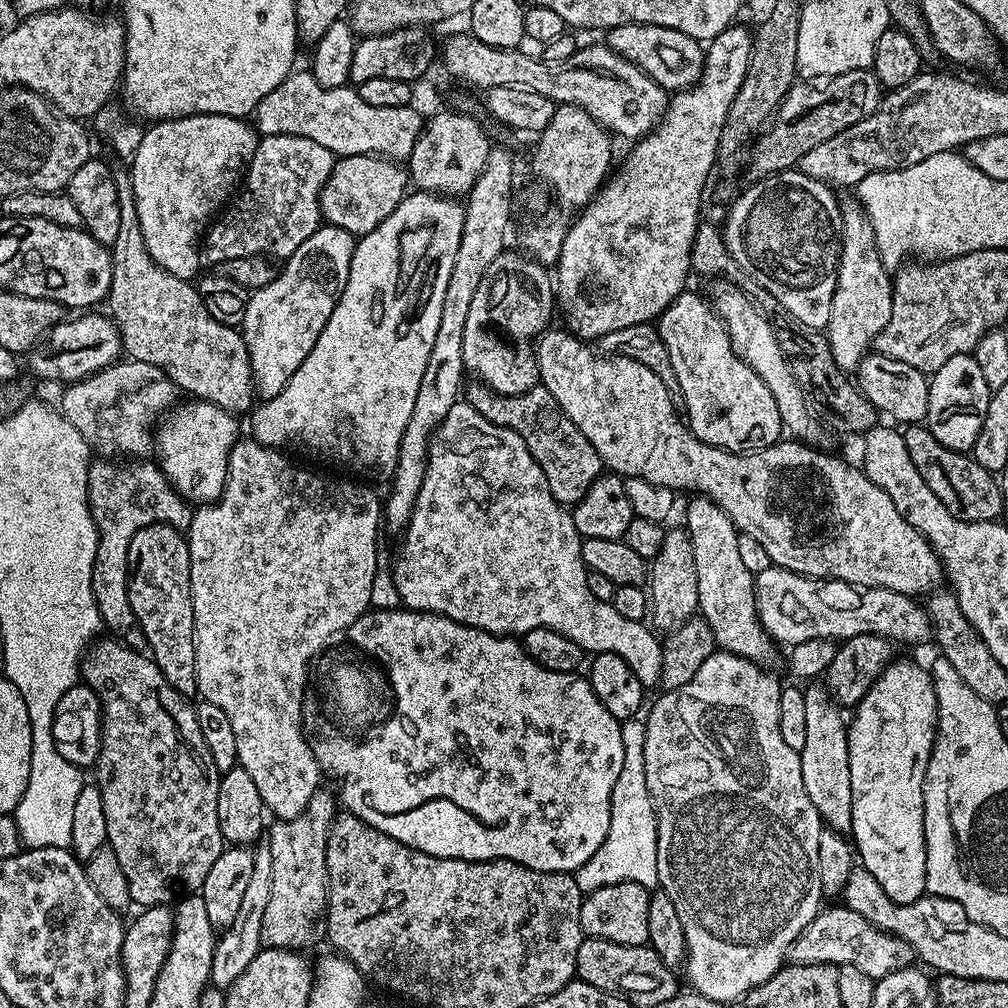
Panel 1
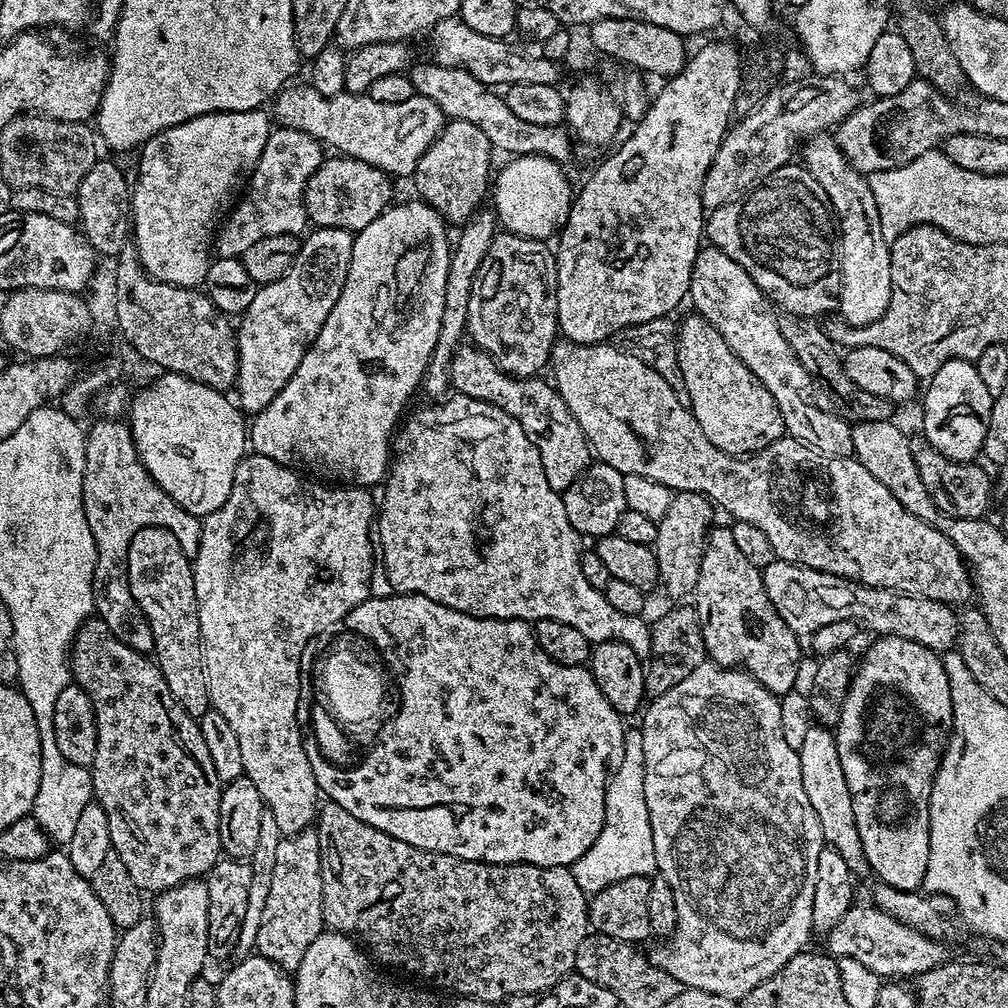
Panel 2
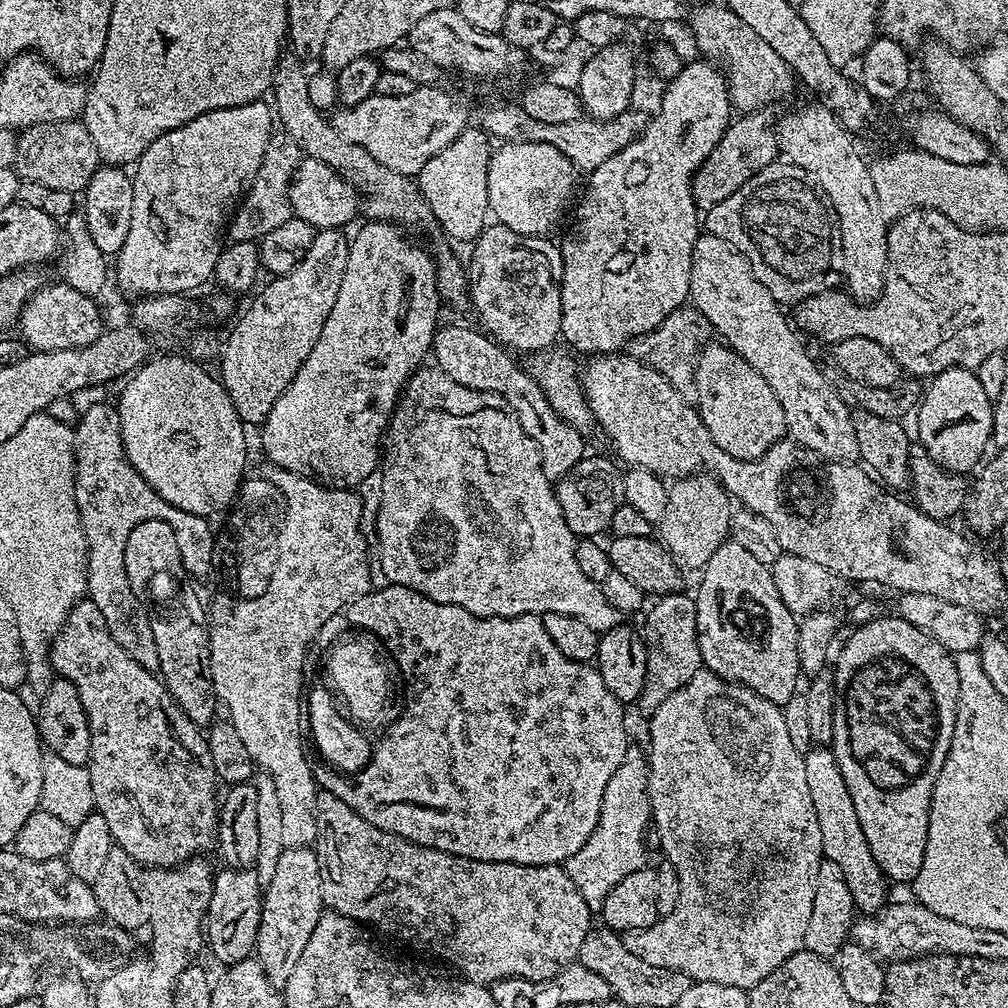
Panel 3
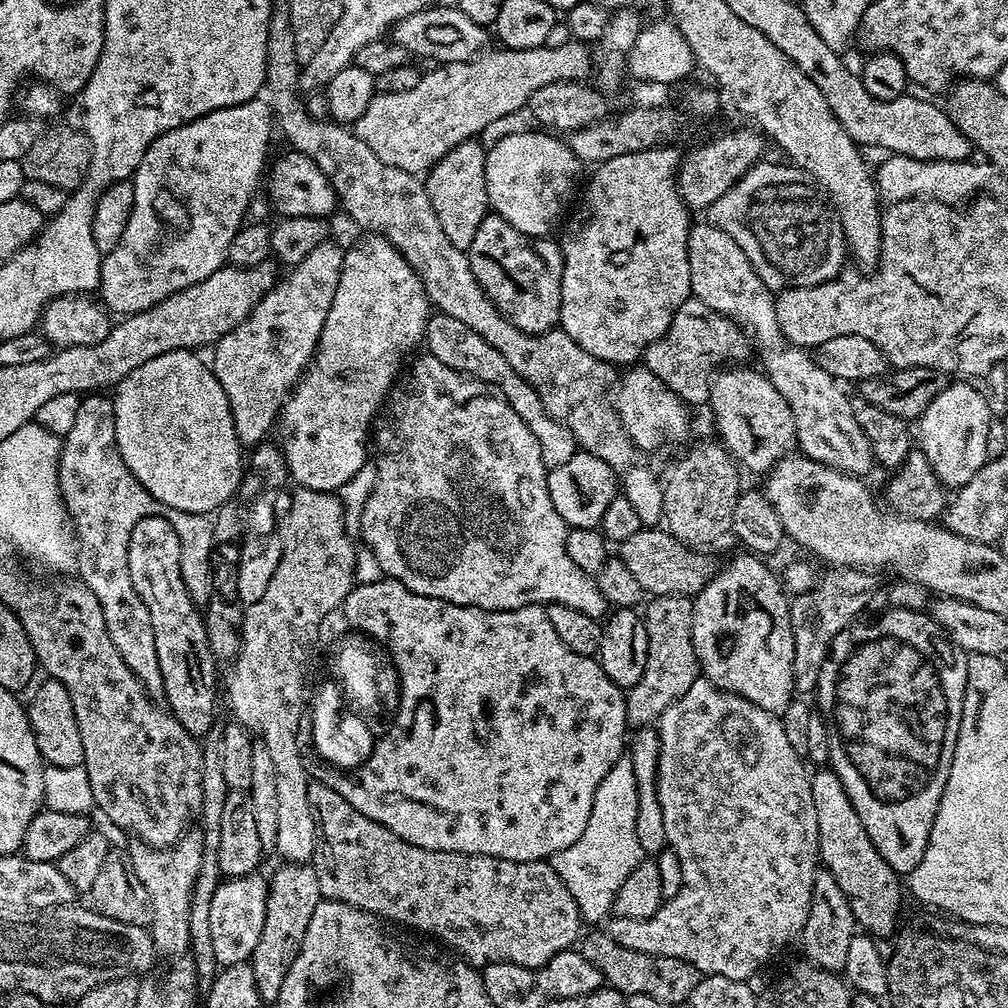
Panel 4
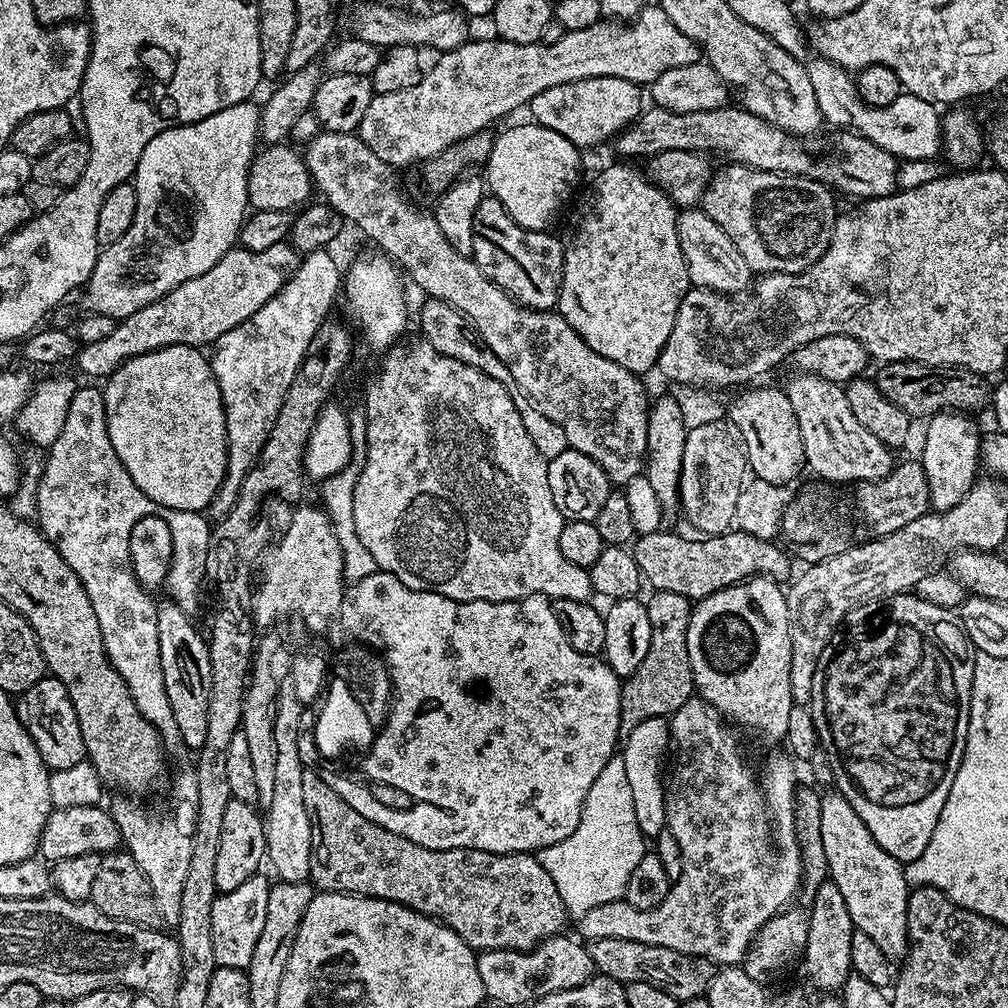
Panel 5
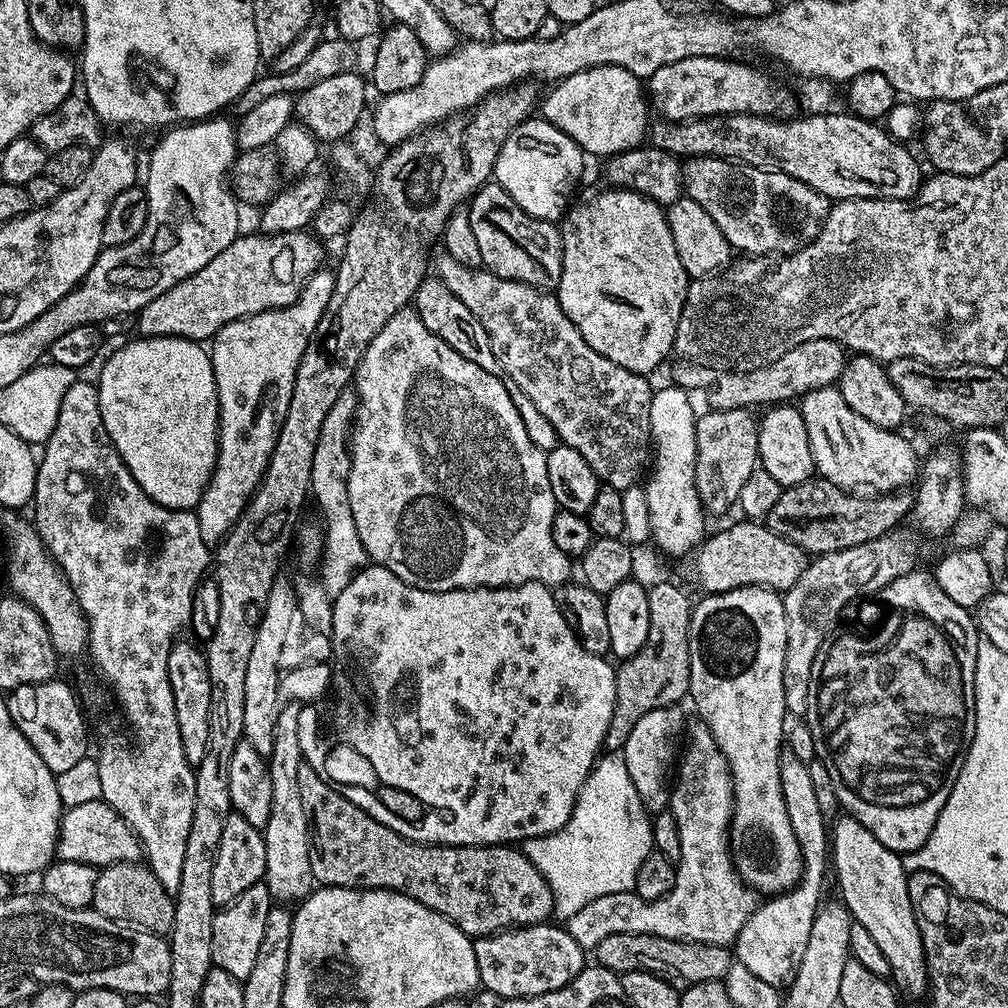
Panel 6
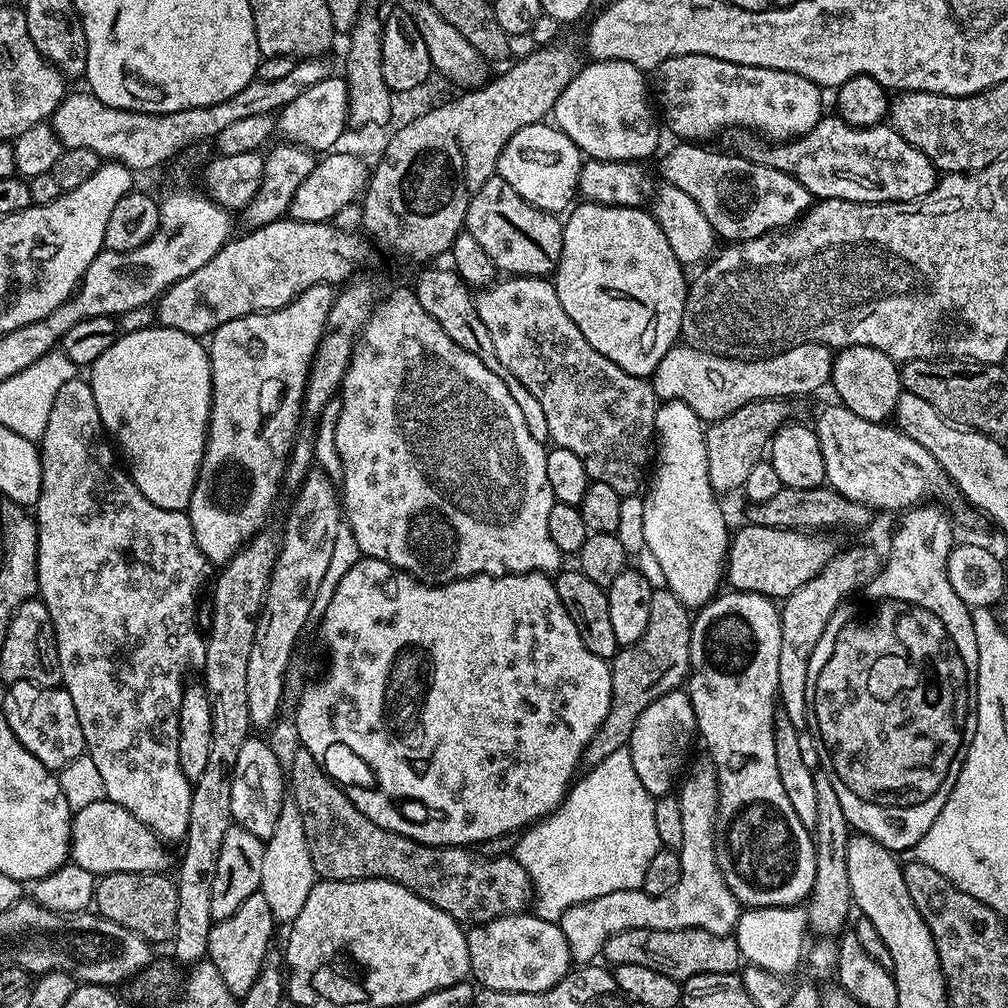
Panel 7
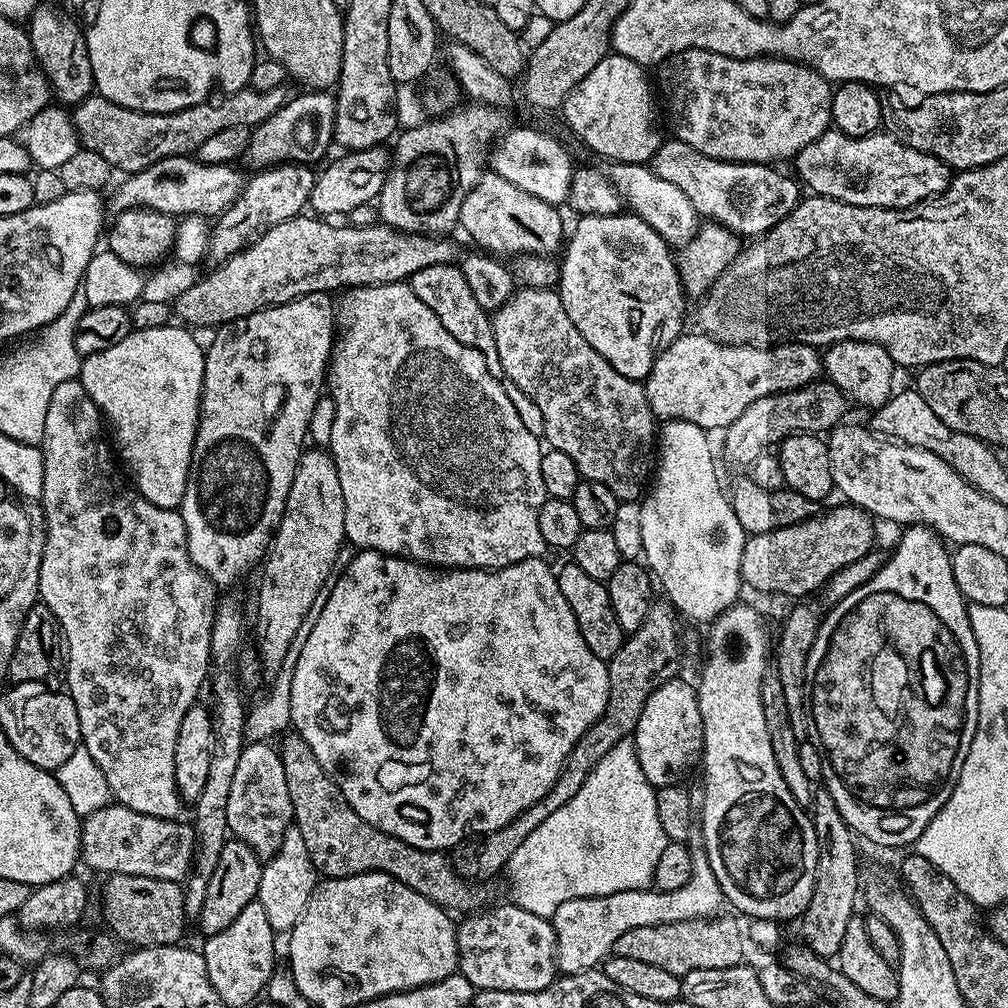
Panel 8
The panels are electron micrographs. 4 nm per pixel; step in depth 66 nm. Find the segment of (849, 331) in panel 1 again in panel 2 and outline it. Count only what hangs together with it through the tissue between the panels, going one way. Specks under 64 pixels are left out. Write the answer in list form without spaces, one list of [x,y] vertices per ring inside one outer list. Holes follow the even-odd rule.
[[[821,134],[813,136],[807,141],[802,148],[802,156],[804,152],[803,167],[808,169],[808,173],[818,182],[818,186],[822,186],[822,190],[826,190],[826,198],[832,203],[832,210],[836,217],[838,225],[838,259],[840,262],[840,291],[838,293],[838,312],[845,324],[851,324],[854,328],[861,328],[870,322],[874,322],[878,318],[882,318],[882,314],[886,314],[886,306],[890,306],[890,294],[892,293],[892,283],[890,282],[890,262],[892,261],[892,250],[890,241],[886,238],[886,234],[882,234],[882,218],[878,218],[878,202],[874,202],[874,190],[870,190],[868,185],[868,176],[860,172],[848,159],[844,157],[844,151],[840,145],[836,143],[835,135]]]

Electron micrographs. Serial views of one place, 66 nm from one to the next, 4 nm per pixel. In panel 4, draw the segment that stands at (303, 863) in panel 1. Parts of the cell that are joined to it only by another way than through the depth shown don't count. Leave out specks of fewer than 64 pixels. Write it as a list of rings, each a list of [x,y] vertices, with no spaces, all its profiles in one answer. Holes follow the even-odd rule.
[[[284,862],[279,866],[281,868],[268,880],[266,922],[262,922],[262,934],[258,937],[258,946],[254,946],[250,961],[258,994],[268,1006],[275,1005],[282,982],[286,982],[286,974],[290,974],[290,966],[294,966],[294,958],[298,958],[300,953],[306,926],[310,926],[310,918],[314,915],[314,906],[318,906],[322,899],[318,874],[311,863]]]

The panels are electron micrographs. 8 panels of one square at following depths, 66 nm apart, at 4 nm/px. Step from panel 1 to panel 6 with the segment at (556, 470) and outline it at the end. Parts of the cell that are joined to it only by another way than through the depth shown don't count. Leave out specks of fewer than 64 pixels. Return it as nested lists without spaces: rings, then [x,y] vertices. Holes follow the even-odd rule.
[[[425,278],[416,291],[414,311],[420,315],[422,322],[426,322],[426,330],[430,330],[430,334],[438,334],[438,338],[442,338],[446,346],[458,350],[462,358],[470,358],[474,366],[482,366],[486,374],[494,374],[494,378],[503,380],[506,394],[510,394],[510,402],[514,402],[514,406],[518,406],[518,414],[522,414],[522,426],[526,426],[526,434],[530,434],[530,442],[534,442],[534,446],[538,446],[538,450],[542,450],[545,454],[553,452],[558,443],[554,426],[550,426],[550,422],[542,418],[542,410],[538,410],[538,406],[534,406],[534,402],[530,402],[526,394],[522,394],[518,382],[504,375],[502,362],[498,362],[498,358],[494,358],[494,350],[490,350],[490,338],[486,338],[486,330],[482,330],[482,322],[478,322],[474,314],[470,314],[468,307],[458,299],[458,294],[454,294],[438,278]]]

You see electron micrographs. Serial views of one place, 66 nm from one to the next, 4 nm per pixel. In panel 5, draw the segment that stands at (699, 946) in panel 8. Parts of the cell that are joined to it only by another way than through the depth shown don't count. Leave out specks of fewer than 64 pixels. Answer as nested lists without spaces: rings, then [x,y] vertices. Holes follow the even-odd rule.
[[[598,938],[587,945],[592,967],[599,975],[608,976],[626,985],[639,980],[650,980],[654,986],[666,990],[678,1001],[703,997],[718,970],[717,965],[706,958],[682,954],[678,950],[666,950],[666,946],[648,946],[646,942],[630,942],[626,938]]]

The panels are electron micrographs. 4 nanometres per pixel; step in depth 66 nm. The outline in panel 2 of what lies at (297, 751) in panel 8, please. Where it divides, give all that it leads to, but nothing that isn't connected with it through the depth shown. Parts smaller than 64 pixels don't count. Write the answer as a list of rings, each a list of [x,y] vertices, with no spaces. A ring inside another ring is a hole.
[[[331,802],[319,805],[314,821],[314,830],[320,843],[320,865],[322,866],[322,910],[324,923],[331,931],[351,934],[361,941],[369,940],[367,951],[373,961],[385,964],[388,968],[401,968],[420,980],[429,980],[440,988],[449,988],[449,993],[469,1000],[490,1002],[494,1006],[503,1005],[509,996],[542,993],[553,988],[563,976],[574,969],[574,954],[578,954],[578,946],[582,938],[590,931],[588,923],[589,897],[574,882],[571,867],[550,866],[543,868],[537,864],[486,864],[483,860],[463,860],[450,854],[422,850],[418,846],[410,846],[410,842],[402,842],[366,822],[362,818],[354,818],[350,810],[342,810],[342,806]]]

